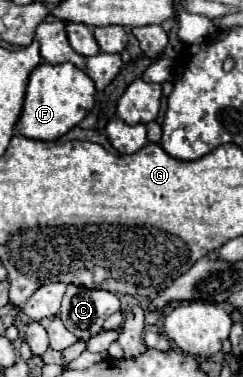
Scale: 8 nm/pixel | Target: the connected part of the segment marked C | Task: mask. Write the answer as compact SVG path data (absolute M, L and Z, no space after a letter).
M68 284L68 290L62 298L60 320L78 340L88 340L102 332L104 320L118 310L120 300L116 294Z

